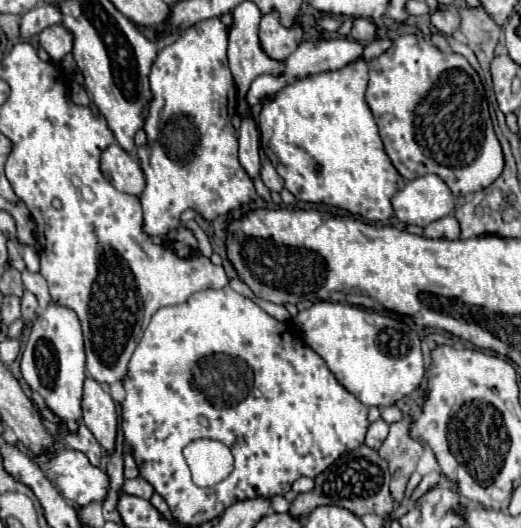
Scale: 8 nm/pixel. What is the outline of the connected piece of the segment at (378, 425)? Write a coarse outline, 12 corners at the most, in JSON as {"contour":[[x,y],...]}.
{"contour":[[384,420],[372,422],[364,444],[378,450],[386,436]]}

